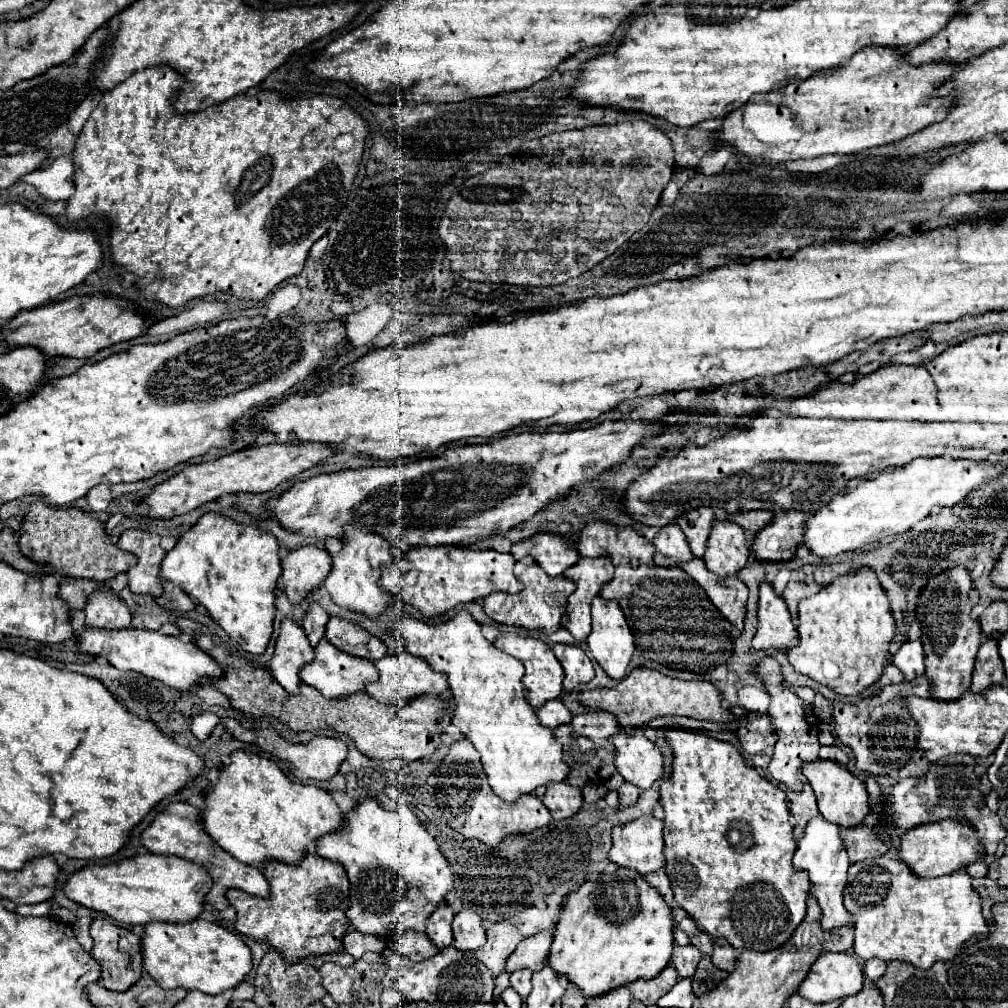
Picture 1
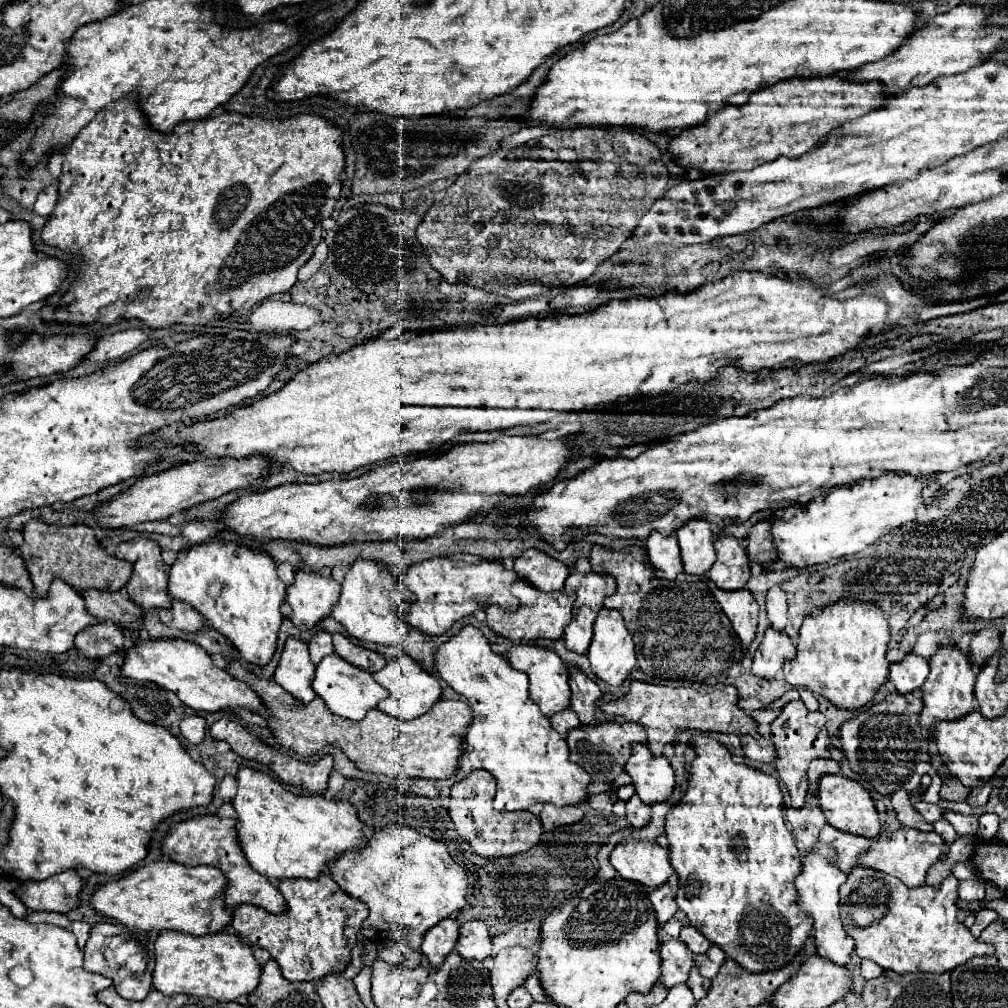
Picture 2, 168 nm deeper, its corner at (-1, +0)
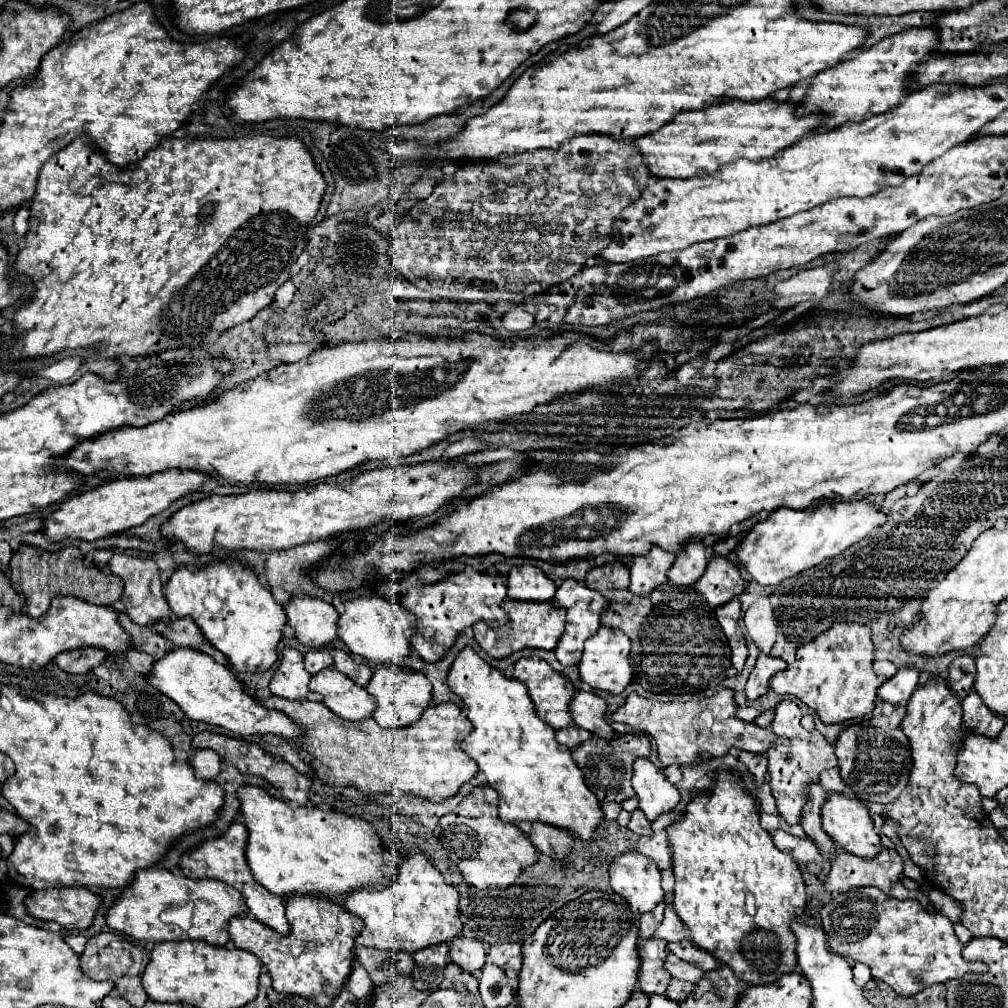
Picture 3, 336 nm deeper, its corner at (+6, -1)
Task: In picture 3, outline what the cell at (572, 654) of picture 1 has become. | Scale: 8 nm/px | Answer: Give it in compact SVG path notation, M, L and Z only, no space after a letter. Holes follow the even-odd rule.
M578 691L570 701L570 715L578 727L588 729L592 735L612 739L614 731L606 723L606 701L596 693Z

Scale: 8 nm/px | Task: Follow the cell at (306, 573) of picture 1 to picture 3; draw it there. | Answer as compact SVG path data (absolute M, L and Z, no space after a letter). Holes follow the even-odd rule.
M302 595L290 597L286 603L288 623L296 633L296 639L308 647L322 647L338 639L336 635L336 609L324 599Z

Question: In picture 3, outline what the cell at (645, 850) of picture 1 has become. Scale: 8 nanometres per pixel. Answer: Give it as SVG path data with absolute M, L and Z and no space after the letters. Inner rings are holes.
M628 851L612 859L610 885L636 913L652 911L664 899L658 865L636 851Z

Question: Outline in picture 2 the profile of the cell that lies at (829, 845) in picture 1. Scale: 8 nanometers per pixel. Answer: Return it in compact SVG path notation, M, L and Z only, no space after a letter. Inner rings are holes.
M817 842L815 852L811 852L805 858L803 872L795 880L795 886L797 886L797 892L799 892L797 904L813 920L811 938L813 938L815 948L817 948L815 954L821 956L821 958L831 960L833 964L849 966L855 946L853 946L853 938L849 938L847 932L841 926L841 920L839 920L839 894L837 894L839 886L847 880L847 876L831 864L833 858L835 858L835 850L831 846L825 846L821 842Z

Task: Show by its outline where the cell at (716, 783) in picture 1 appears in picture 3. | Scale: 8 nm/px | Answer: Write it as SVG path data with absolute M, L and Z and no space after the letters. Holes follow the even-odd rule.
M718 771L712 779L712 789L694 793L682 821L668 825L666 835L672 847L676 879L674 911L690 929L690 941L726 963L748 985L768 985L780 975L792 973L798 961L790 921L806 907L806 885L798 863L778 849L772 835L760 827L758 803L744 787L742 777L736 771Z

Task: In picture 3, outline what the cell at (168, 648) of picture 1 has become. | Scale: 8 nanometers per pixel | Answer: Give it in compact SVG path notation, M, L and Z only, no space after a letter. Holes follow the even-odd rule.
M176 647L168 651L164 657L152 663L152 669L146 675L146 679L152 687L156 687L174 703L178 703L178 707L186 713L188 719L220 725L240 735L272 733L284 739L294 739L302 735L302 729L294 725L294 721L290 721L284 713L276 709L262 707L258 701L244 693L242 683L224 665L216 663L210 655L200 653L196 649Z

